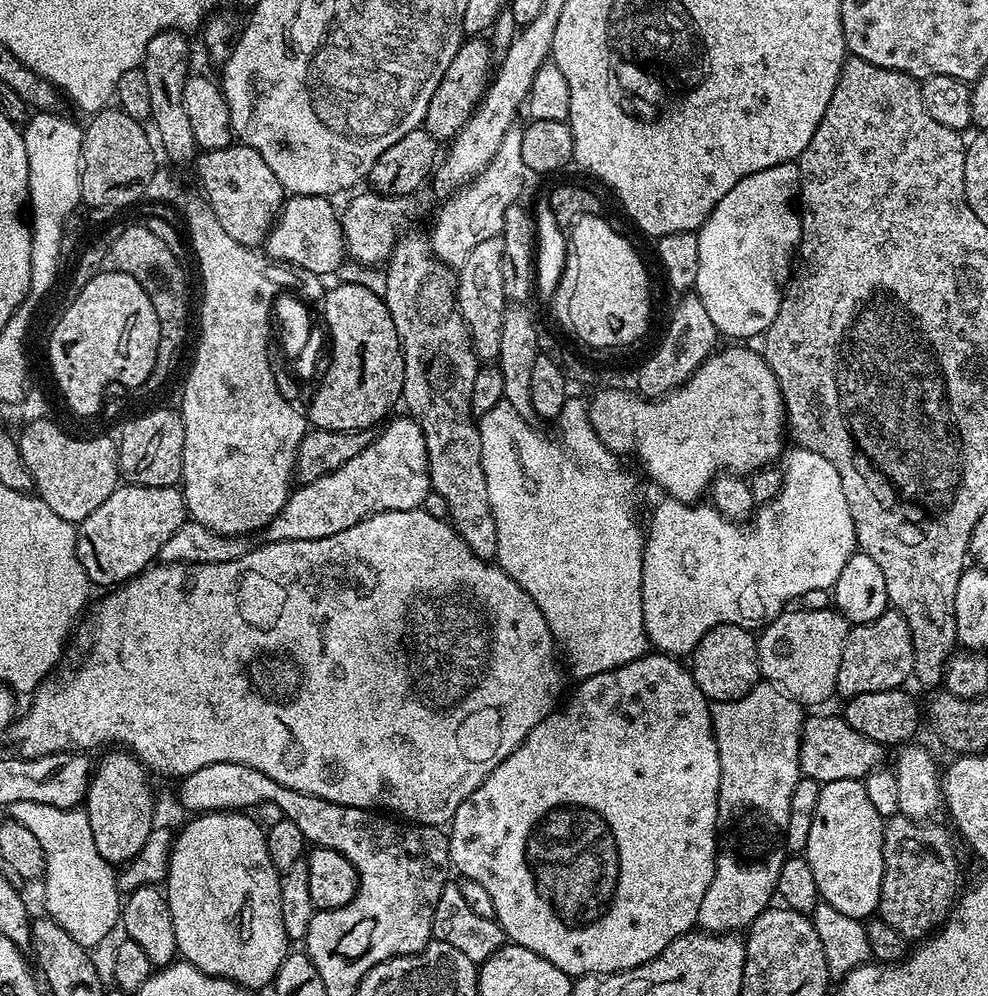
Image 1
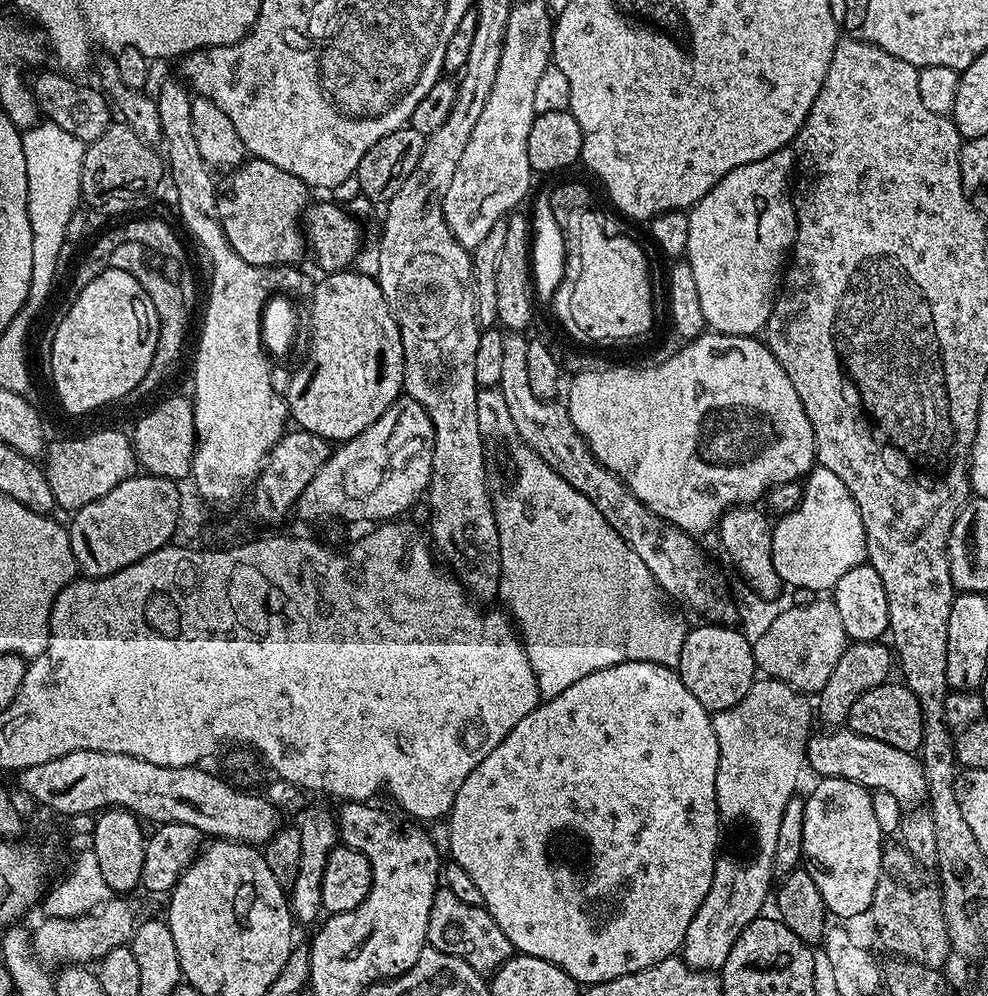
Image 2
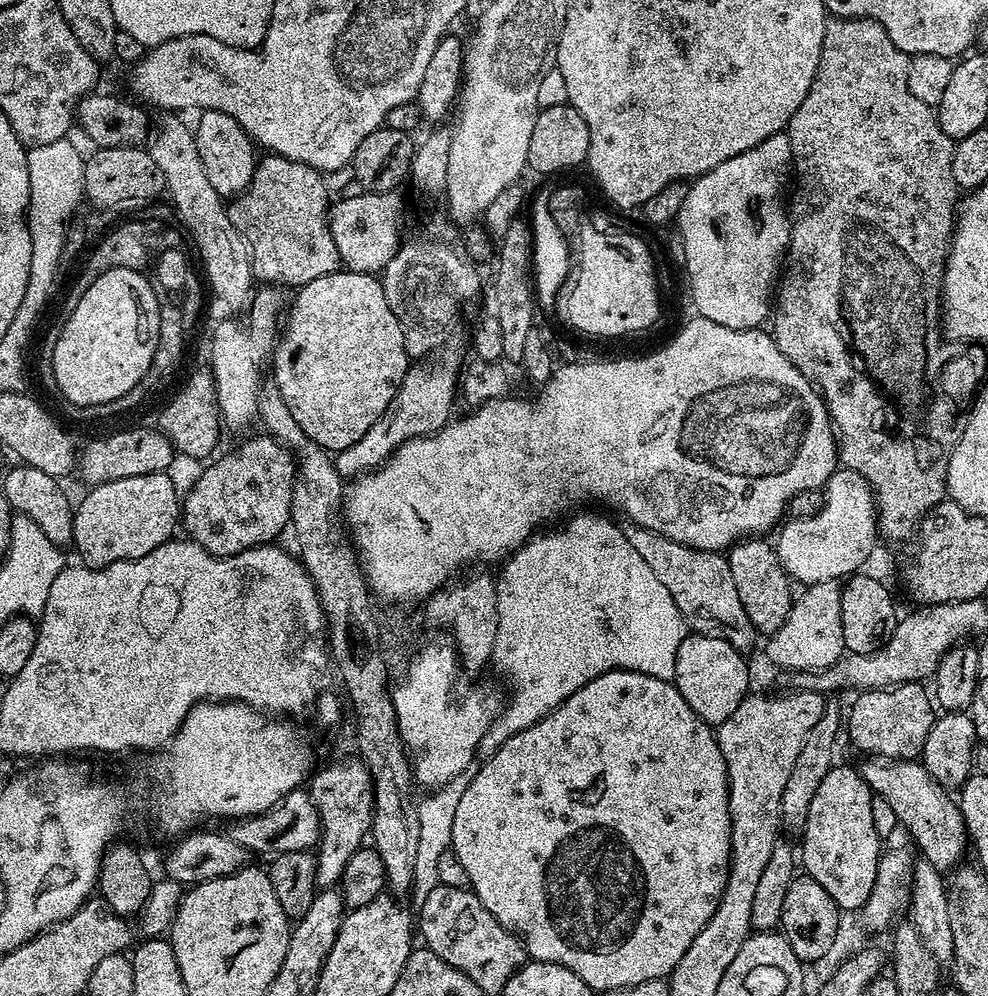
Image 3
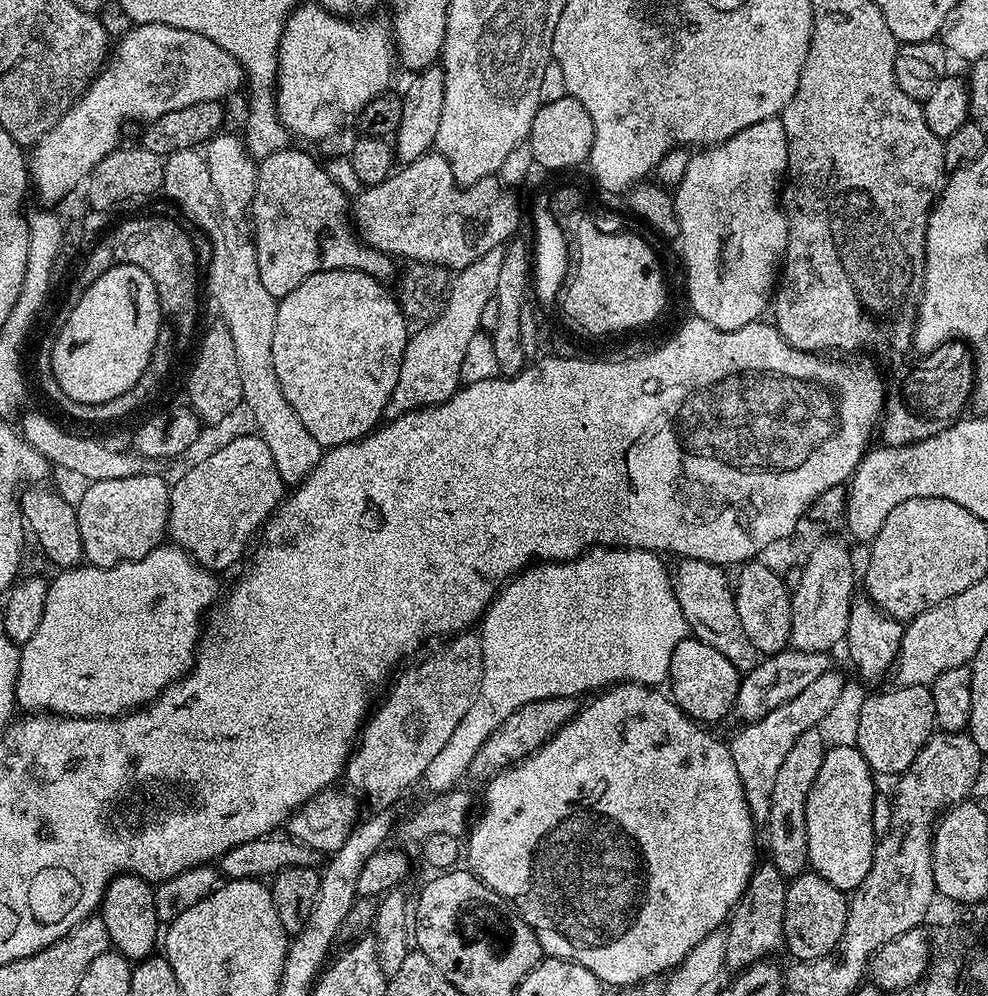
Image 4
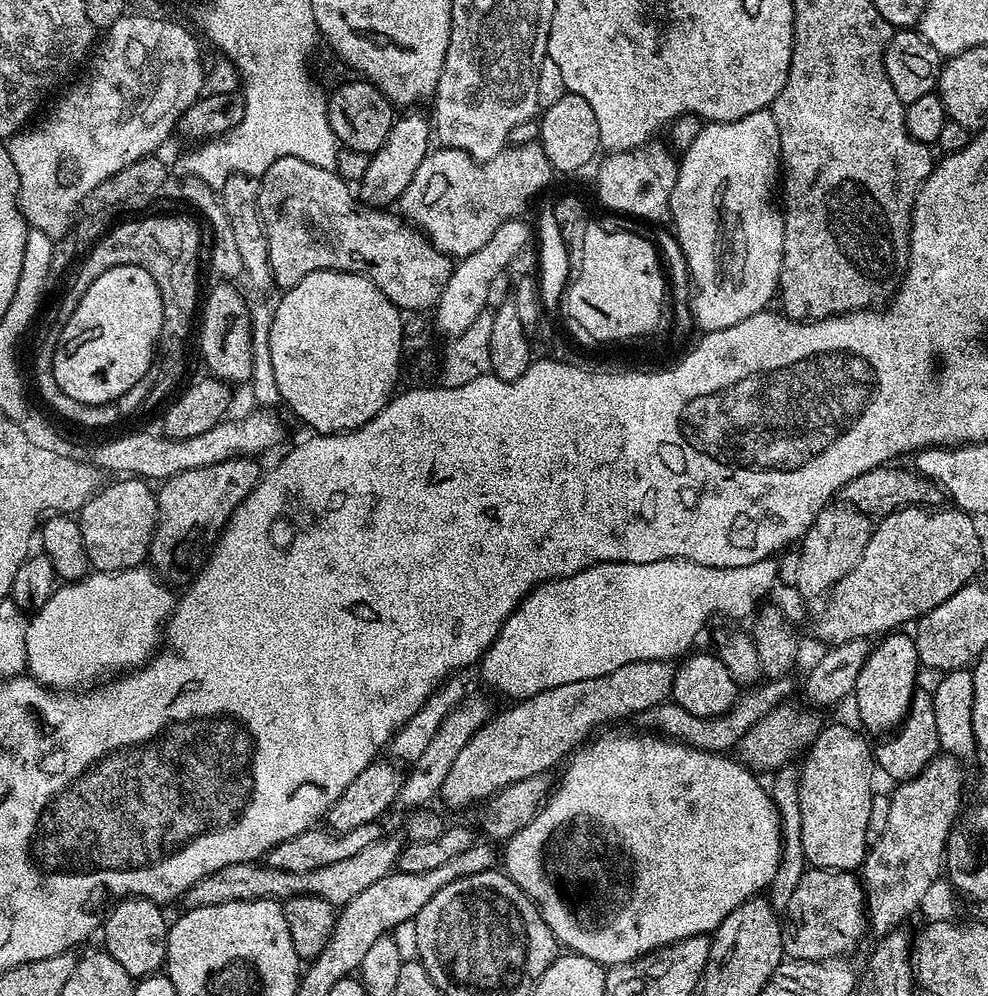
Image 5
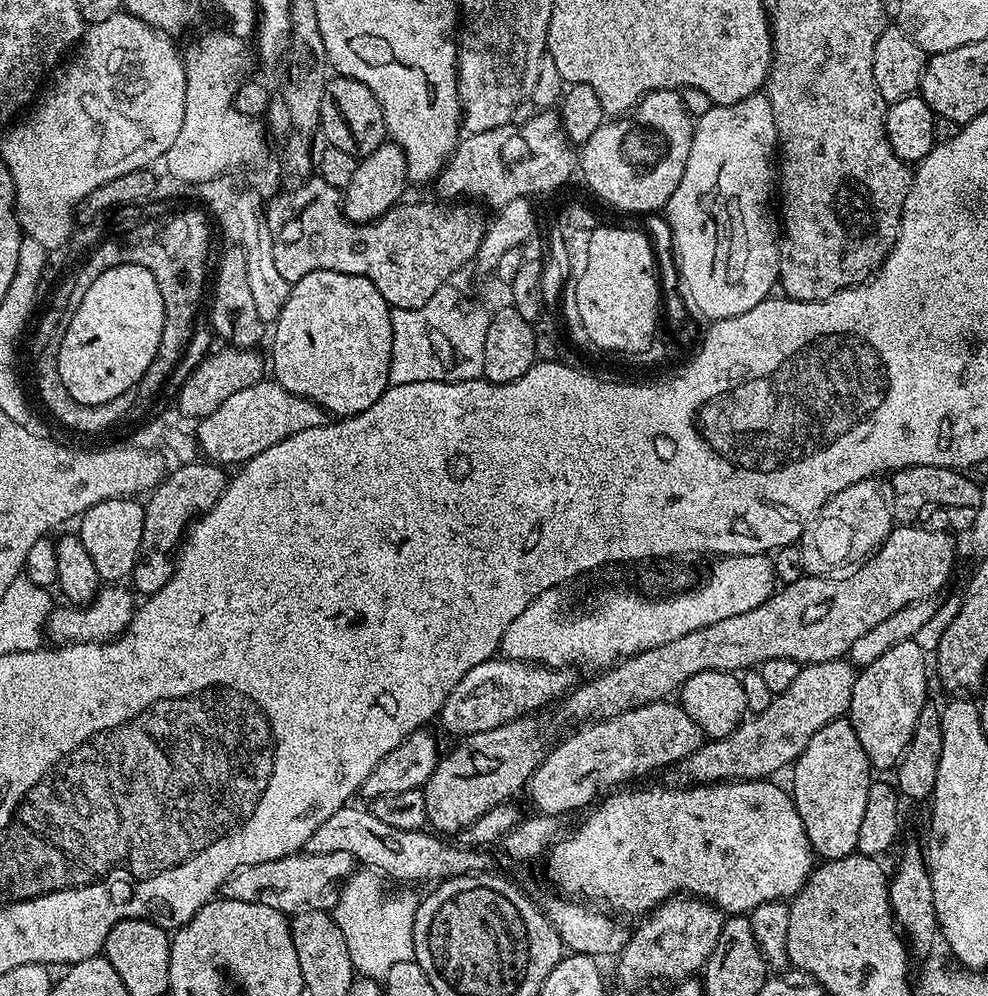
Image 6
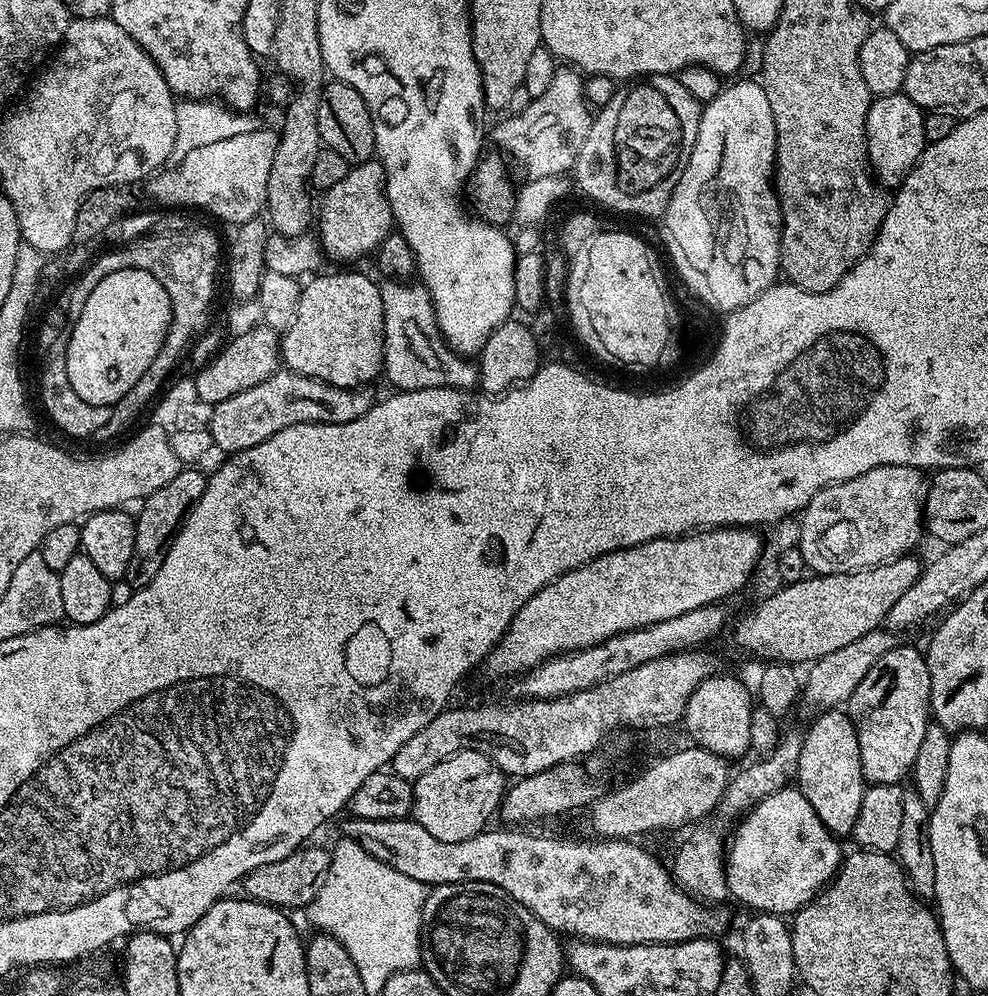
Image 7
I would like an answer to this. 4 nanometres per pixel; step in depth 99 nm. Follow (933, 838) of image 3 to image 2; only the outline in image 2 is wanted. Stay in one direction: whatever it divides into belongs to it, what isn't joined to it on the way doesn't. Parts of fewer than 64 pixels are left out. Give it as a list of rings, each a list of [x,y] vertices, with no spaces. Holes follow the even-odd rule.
[[[847,726],[824,731],[828,732],[817,731],[808,738],[806,764],[811,771],[813,768],[817,772],[817,777],[846,778],[872,792],[886,790],[894,794],[905,810],[919,808],[927,801],[926,778],[916,752],[886,746],[886,742],[878,742],[878,738],[866,738]]]

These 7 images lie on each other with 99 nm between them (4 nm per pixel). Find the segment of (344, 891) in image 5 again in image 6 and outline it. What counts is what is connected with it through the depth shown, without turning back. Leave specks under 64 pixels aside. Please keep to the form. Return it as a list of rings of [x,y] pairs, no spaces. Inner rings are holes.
[[[334,850],[334,854],[310,854],[299,851],[290,856],[274,858],[274,862],[254,862],[254,866],[238,866],[230,878],[220,887],[219,895],[234,902],[254,902],[258,906],[270,906],[285,914],[295,914],[307,908],[327,912],[340,901],[340,890],[352,875],[358,862],[346,850]]]

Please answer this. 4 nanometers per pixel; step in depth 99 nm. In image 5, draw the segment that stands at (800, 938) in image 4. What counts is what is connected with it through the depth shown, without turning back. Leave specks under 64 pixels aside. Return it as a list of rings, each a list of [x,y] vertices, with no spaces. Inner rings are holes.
[[[809,867],[802,874],[790,902],[782,909],[785,957],[794,960],[815,960],[827,962],[847,957],[847,952],[856,948],[856,943],[864,936],[864,928],[869,927],[866,915],[866,897],[861,877],[855,871],[832,872],[829,868]]]

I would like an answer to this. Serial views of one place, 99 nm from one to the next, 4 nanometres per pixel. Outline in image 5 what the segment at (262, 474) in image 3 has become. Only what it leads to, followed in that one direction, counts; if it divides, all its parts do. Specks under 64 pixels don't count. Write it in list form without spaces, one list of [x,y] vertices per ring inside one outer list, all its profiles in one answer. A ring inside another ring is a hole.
[[[235,456],[232,460],[218,462],[214,466],[182,470],[182,474],[174,474],[159,485],[156,492],[158,518],[148,560],[165,581],[173,585],[191,581],[194,575],[191,564],[195,565],[209,551],[210,546],[215,545],[220,533],[228,527],[228,520],[236,507],[260,481],[262,468],[256,463],[255,459]]]

